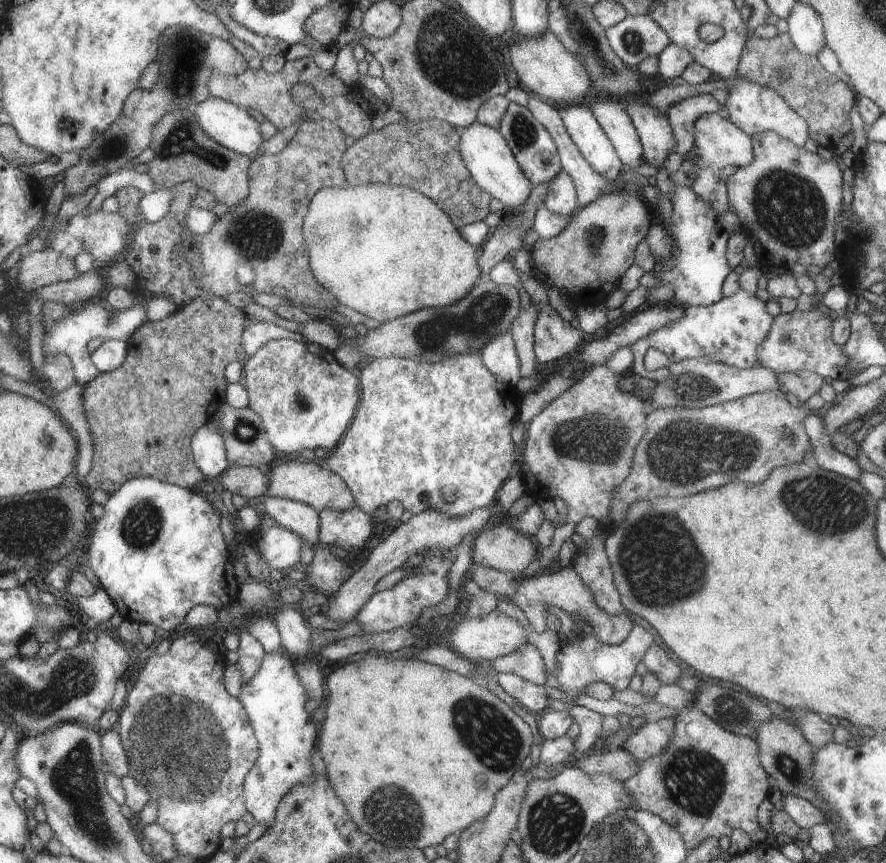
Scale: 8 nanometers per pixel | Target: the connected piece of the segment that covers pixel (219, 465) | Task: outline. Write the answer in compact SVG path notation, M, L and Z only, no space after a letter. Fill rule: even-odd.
M214 417L204 426L200 426L195 438L192 438L192 453L196 458L196 466L208 478L217 479L229 469L224 438L218 430L218 424L214 422Z

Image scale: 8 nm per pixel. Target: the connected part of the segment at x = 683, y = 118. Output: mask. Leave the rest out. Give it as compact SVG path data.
M710 94L686 98L668 108L667 120L676 136L676 150L672 153L688 154L694 147L694 124L698 118L718 113L721 105Z

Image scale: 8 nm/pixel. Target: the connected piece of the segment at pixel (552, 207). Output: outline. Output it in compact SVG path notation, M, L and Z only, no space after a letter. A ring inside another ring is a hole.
M563 169L546 187L548 194L544 198L544 205L550 212L572 216L580 207L575 182Z

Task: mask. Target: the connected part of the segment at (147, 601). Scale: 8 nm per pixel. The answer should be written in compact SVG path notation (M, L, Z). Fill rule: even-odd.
M133 478L130 482L126 482L124 486L120 486L120 490L116 490L109 496L104 504L104 516L100 520L96 520L94 534L90 544L88 544L88 567L94 571L101 584L101 588L110 596L114 606L127 623L148 623L165 630L166 635L176 626L180 626L184 622L188 612L197 605L212 606L216 611L222 610L224 606L230 606L236 598L236 588L238 584L234 582L234 572L232 572L232 560L230 560L230 552L228 546L224 542L222 530L220 530L220 518L216 514L216 510L212 508L206 497L200 494L190 492L186 487L180 487L177 484L167 483L165 480L154 478Z

